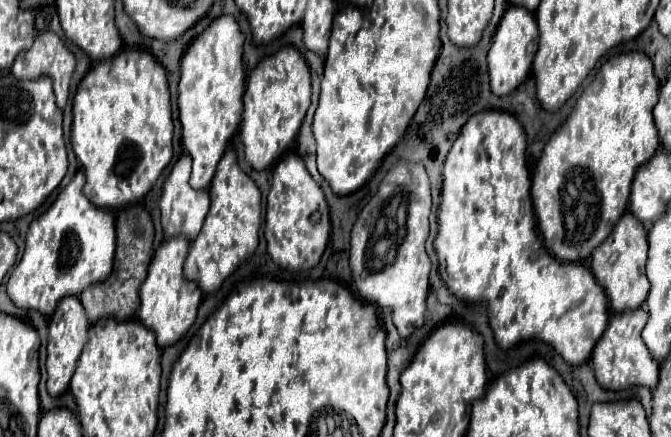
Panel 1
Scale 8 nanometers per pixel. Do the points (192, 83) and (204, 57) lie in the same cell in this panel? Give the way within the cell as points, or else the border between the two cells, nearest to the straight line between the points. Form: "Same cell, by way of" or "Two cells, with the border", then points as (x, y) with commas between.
Same cell, by way of (190, 66)

